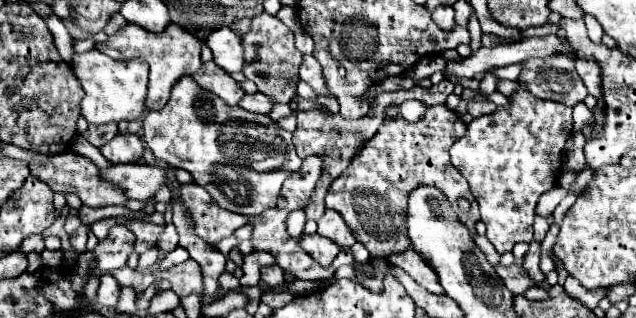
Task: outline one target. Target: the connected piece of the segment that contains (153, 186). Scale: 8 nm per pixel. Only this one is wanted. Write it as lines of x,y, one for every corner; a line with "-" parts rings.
141,162
135,164
117,164
113,168
101,170
103,178
115,182
125,190
133,200
147,200
155,196
163,186
169,186
169,170
159,166
147,166

